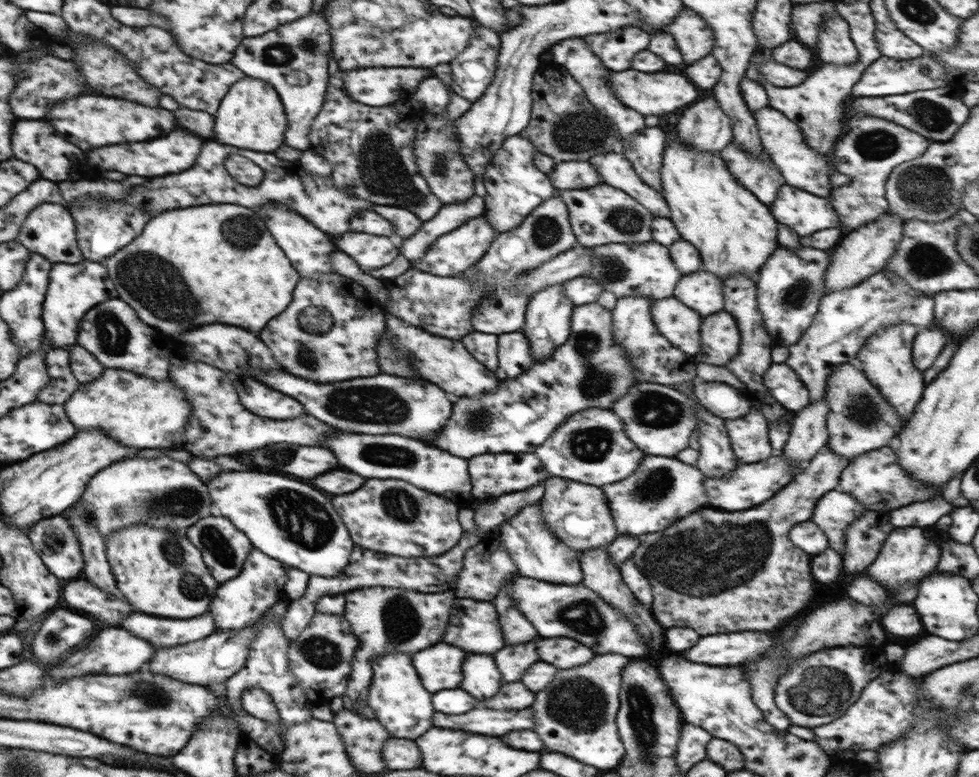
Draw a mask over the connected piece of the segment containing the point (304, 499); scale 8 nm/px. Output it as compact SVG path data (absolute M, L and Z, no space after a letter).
M224 471L204 483L210 488L210 498L216 516L230 519L230 522L250 539L252 546L264 554L288 567L299 568L309 575L323 577L340 576L342 569L349 563L352 546L355 546L354 541L341 516L334 511L331 498L324 496L320 490L290 480L288 476L264 472Z

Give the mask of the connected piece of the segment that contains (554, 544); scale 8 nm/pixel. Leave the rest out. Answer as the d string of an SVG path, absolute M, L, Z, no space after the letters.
M542 500L534 505L522 507L510 520L505 520L494 537L506 549L515 562L520 575L552 584L580 584L583 572L579 563L579 555L567 544L564 544L543 522Z

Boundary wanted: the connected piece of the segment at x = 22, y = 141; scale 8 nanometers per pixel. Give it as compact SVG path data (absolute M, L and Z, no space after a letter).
M19 119L13 126L13 132L13 156L18 160L29 161L30 164L38 164L38 168L42 168L42 172L40 172L42 179L46 178L52 182L62 182L62 180L76 182L76 180L86 178L86 174L88 174L86 154L78 146L72 146L64 138L56 136L54 128L48 122Z

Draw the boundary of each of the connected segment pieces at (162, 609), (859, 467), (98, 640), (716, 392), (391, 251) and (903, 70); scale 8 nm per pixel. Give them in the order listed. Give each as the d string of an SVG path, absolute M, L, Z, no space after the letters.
M131 524L111 532L105 540L106 556L118 588L138 612L160 618L194 618L208 612L219 582L183 531Z
M894 445L865 452L864 454L857 456L852 462L849 462L848 466L842 471L840 480L835 486L835 489L853 496L858 500L858 503L866 505L866 509L882 512L892 512L895 509L900 509L901 507L906 507L913 503L928 502L934 494L940 494L940 492L936 492L936 490L924 488L924 484L921 484L917 478L912 478L909 475L909 472L903 470L901 465L898 464Z
M108 628L108 630L102 630L100 634L96 634L88 648L74 652L67 659L58 662L56 667L46 670L46 677L54 682L61 682L61 680L68 680L73 676L100 672L108 673L108 675L130 674L148 663L153 658L152 654L154 654L154 648L150 642L140 640L122 628Z
M698 382L692 388L693 398L706 410L720 418L736 420L750 414L752 404L728 384L722 382Z
M350 231L332 238L332 241L336 250L353 258L363 272L382 268L400 258L401 254L395 240L387 236Z
M923 54L922 58L916 60L890 60L890 58L878 58L874 64L870 64L858 84L852 88L852 96L892 96L892 94L906 94L921 90L945 87L948 89L948 82L945 80L946 69L939 63L939 60L931 55Z

